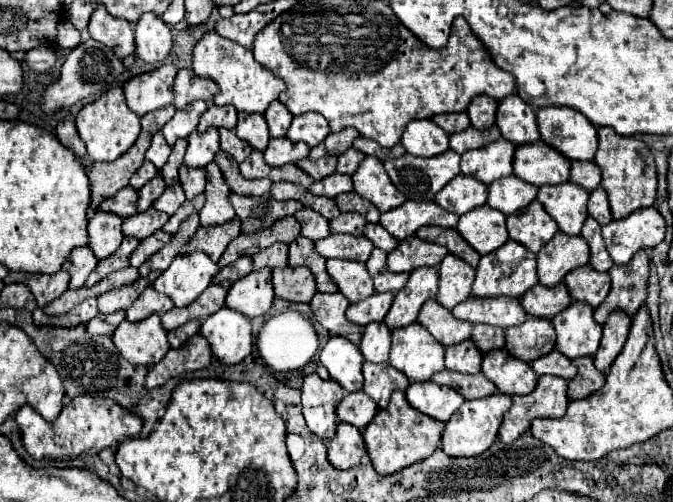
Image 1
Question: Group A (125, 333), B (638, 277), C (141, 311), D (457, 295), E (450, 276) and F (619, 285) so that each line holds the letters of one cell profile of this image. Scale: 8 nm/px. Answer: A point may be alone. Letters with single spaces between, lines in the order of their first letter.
A
B F
C
D E

